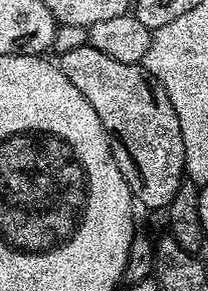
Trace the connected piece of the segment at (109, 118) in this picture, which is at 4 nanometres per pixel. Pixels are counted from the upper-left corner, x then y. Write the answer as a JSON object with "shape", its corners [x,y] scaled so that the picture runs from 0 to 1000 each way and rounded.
{"shape":[[[418,148],[284,182],[279,227],[394,320],[394,337],[452,364],[452,392],[490,405],[490,433],[538,478],[567,584],[587,584],[587,612],[625,639],[639,691],[712,715],[803,718],[865,636],[889,629],[894,595],[875,447],[817,337],[798,337],[798,309],[779,309],[688,220],[567,213]]]}

